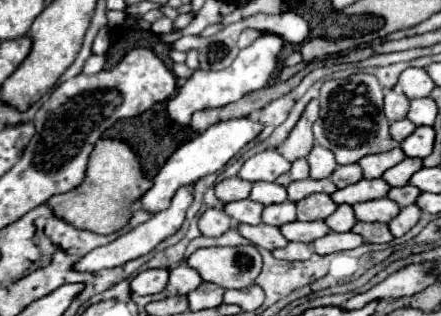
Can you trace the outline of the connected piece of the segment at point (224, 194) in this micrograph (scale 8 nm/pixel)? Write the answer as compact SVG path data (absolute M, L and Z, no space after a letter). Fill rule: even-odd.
M229 177L229 179L223 179L221 183L215 185L215 193L223 203L247 199L249 191L251 191L251 183L239 179L239 177Z

